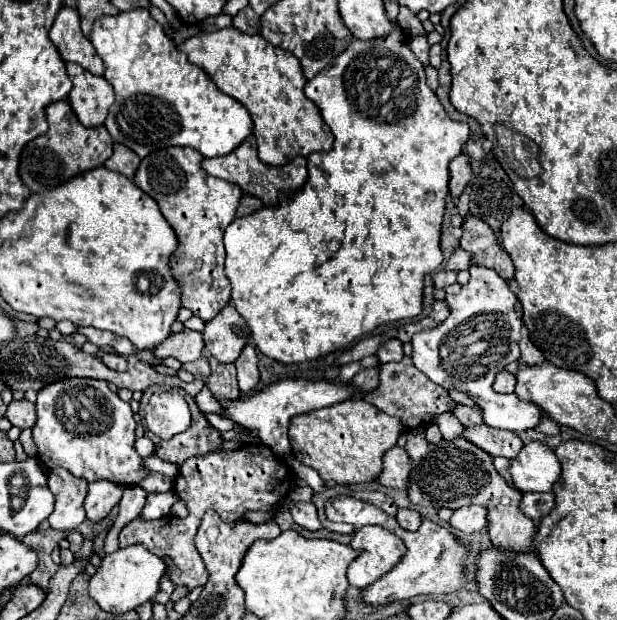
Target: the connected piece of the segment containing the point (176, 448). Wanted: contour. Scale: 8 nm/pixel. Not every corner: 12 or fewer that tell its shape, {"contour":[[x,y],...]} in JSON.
{"contour":[[180,390],[190,411],[188,431],[162,441],[146,435],[156,445],[156,455],[182,465],[222,449],[220,433],[206,421],[204,413]]}

